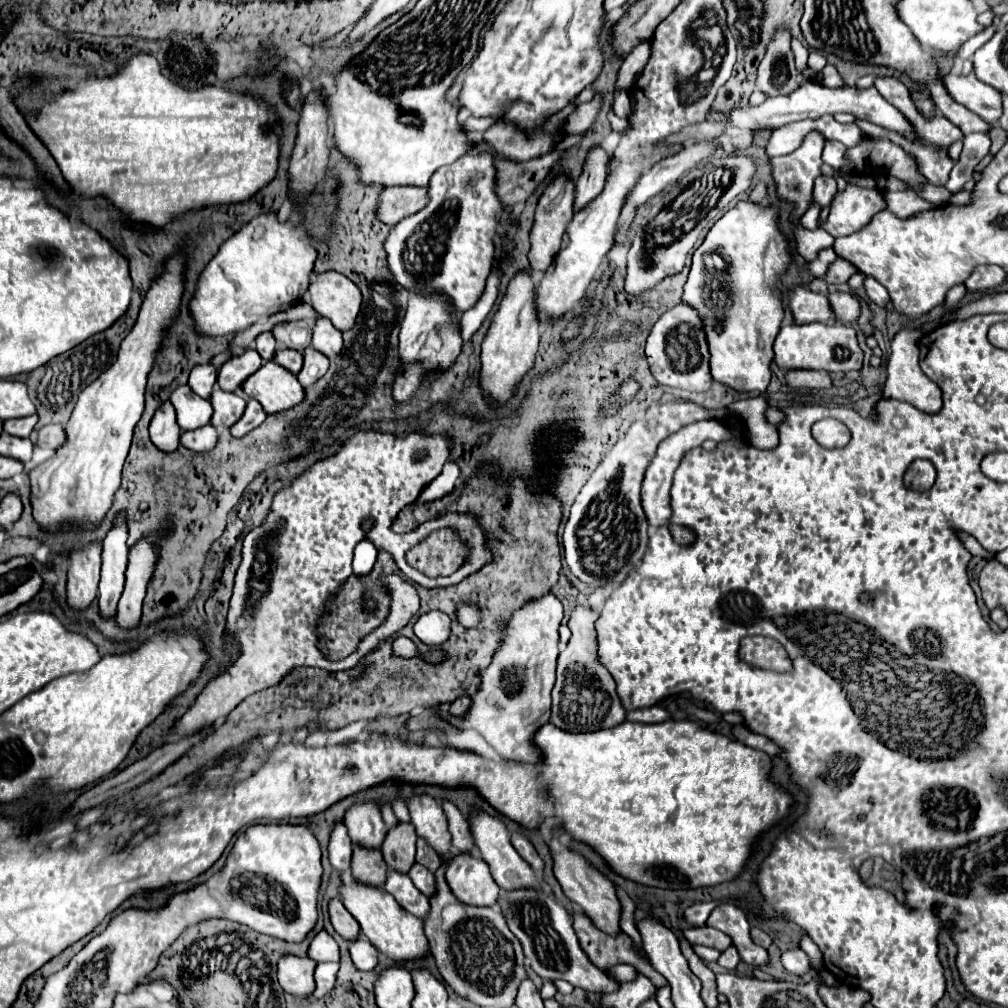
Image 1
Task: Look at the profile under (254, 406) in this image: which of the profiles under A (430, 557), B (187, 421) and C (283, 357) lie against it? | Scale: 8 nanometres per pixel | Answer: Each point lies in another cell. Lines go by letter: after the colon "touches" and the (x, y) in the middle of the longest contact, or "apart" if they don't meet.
A: apart
B: apart
C: apart

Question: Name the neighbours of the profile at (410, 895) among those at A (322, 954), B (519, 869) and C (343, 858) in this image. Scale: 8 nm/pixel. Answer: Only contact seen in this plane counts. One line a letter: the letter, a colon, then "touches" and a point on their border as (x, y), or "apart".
A: apart
B: apart
C: apart

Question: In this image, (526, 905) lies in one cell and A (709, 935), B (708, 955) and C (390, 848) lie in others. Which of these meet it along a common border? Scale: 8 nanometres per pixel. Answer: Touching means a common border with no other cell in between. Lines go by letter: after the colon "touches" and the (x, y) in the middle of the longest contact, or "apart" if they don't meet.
A: apart
B: apart
C: apart

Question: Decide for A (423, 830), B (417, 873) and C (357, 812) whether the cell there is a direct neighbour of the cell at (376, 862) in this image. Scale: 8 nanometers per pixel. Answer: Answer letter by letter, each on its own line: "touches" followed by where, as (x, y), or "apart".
A: apart
B: apart
C: touches (365, 846)

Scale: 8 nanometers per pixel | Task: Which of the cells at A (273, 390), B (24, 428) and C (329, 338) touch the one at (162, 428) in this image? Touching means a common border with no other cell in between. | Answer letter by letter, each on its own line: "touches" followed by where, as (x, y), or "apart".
A: apart
B: apart
C: apart

